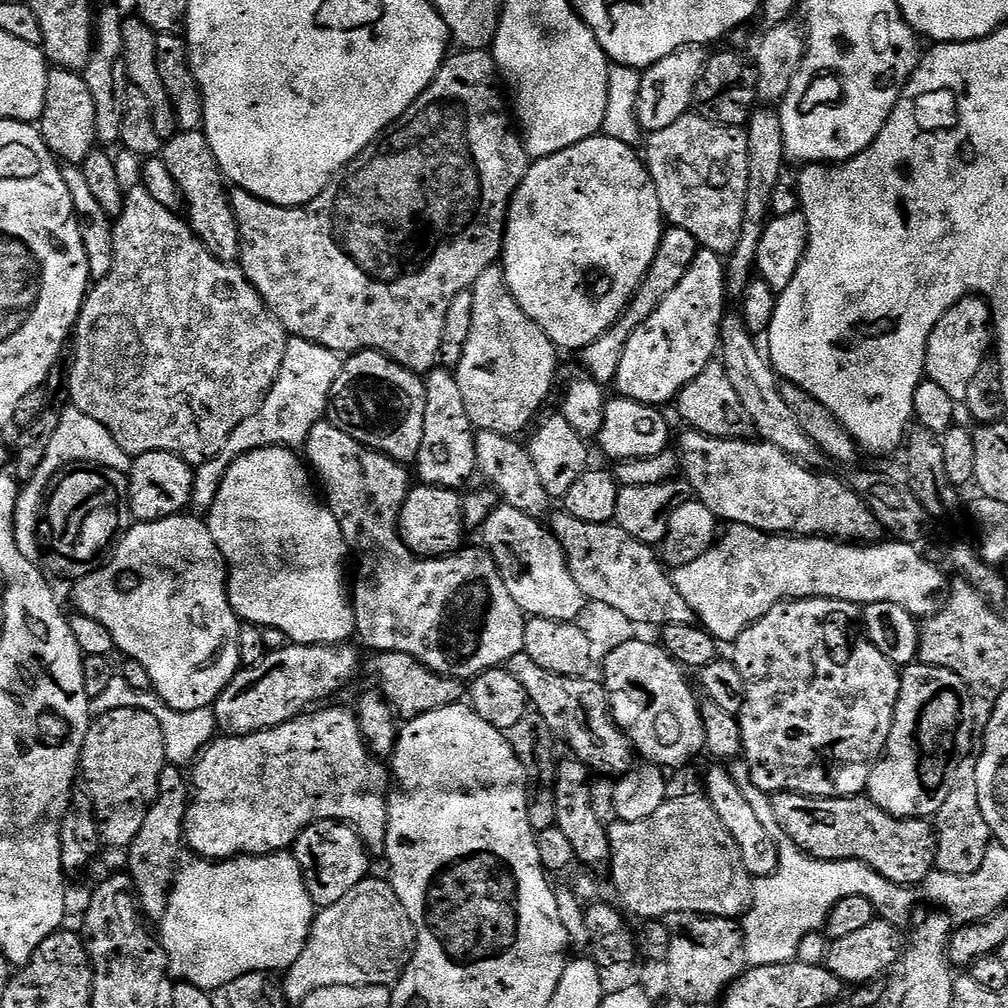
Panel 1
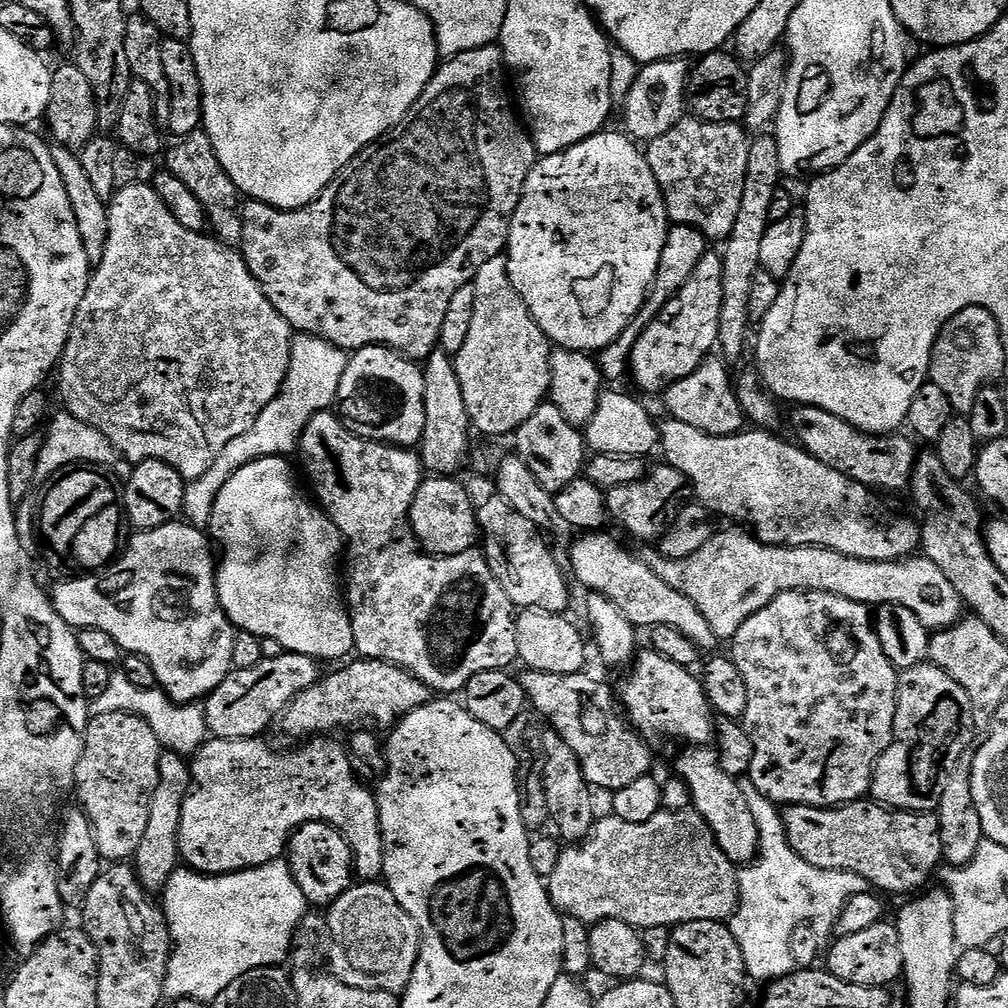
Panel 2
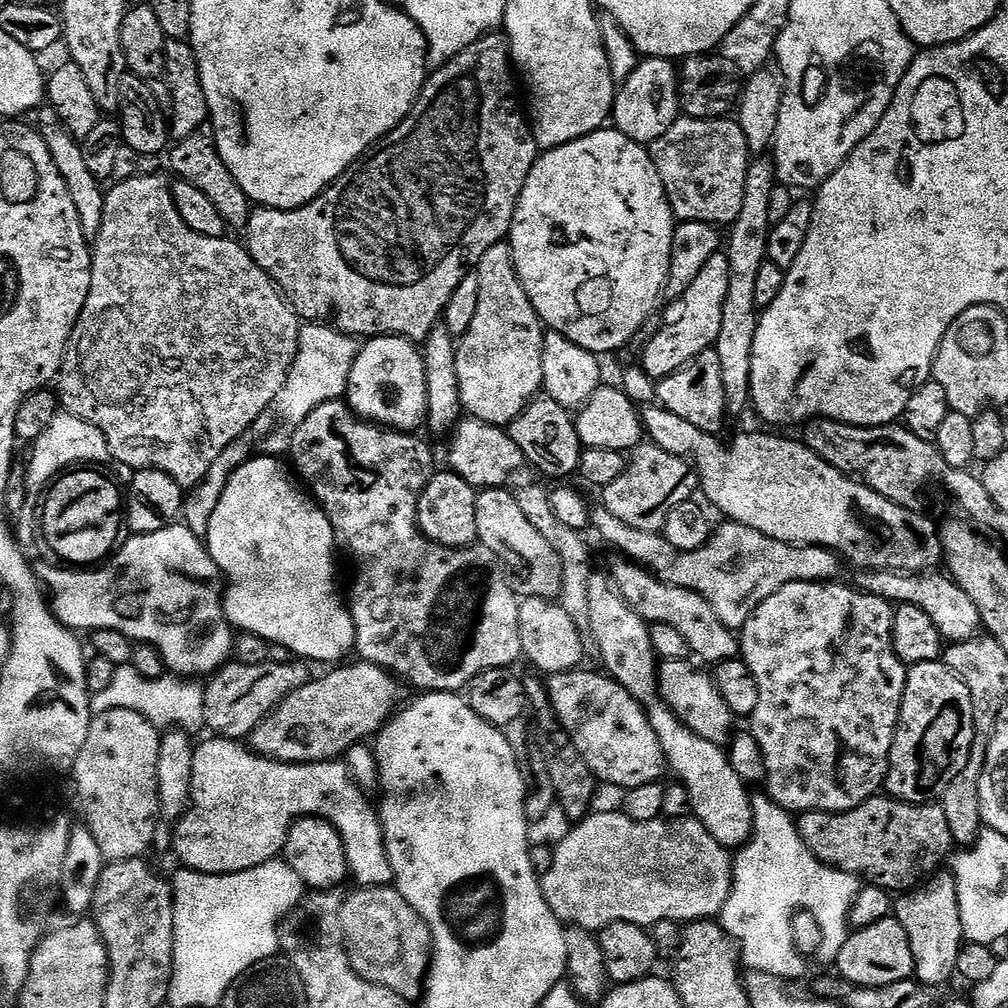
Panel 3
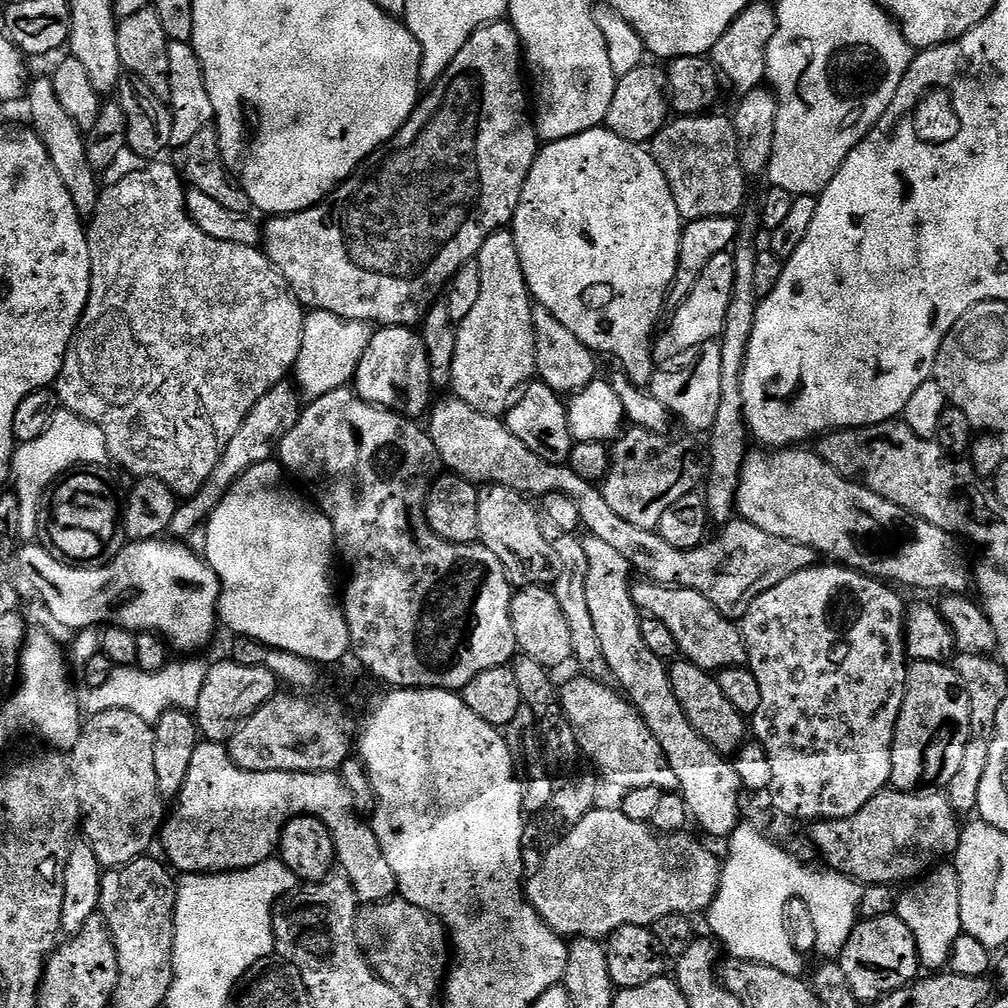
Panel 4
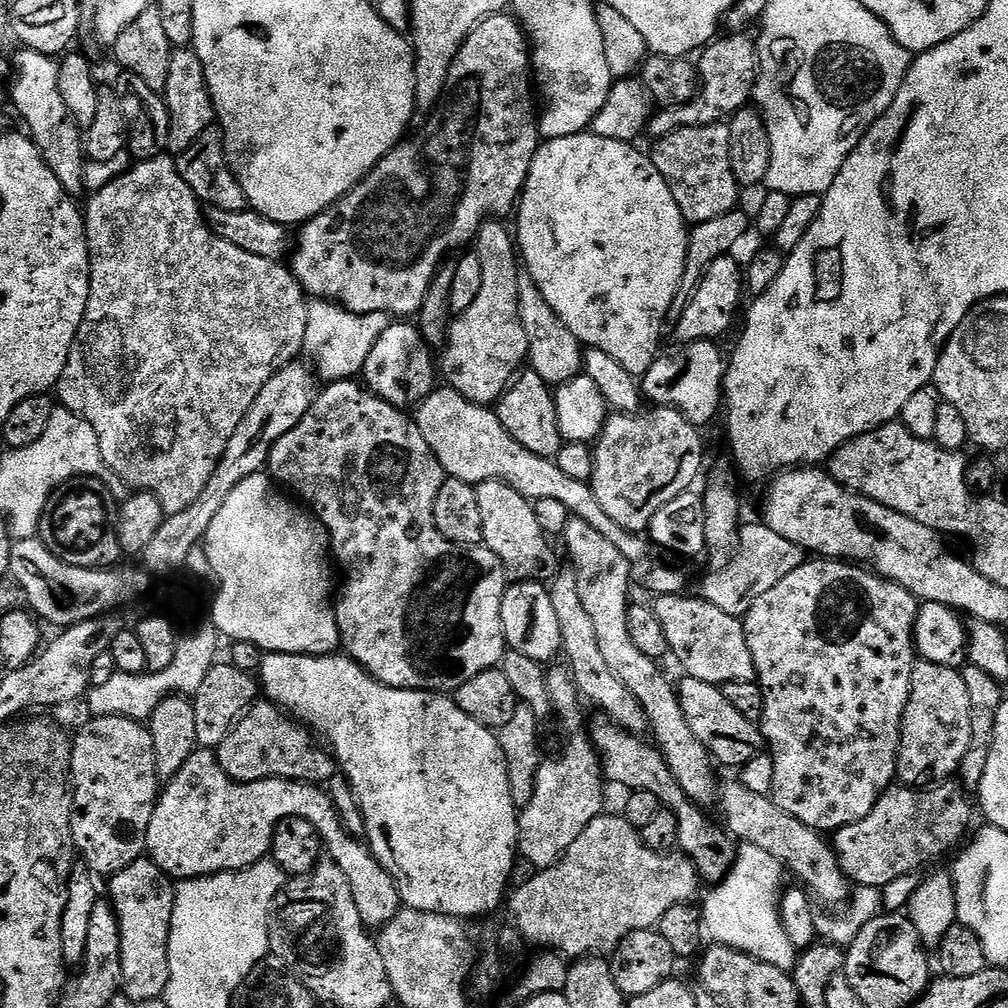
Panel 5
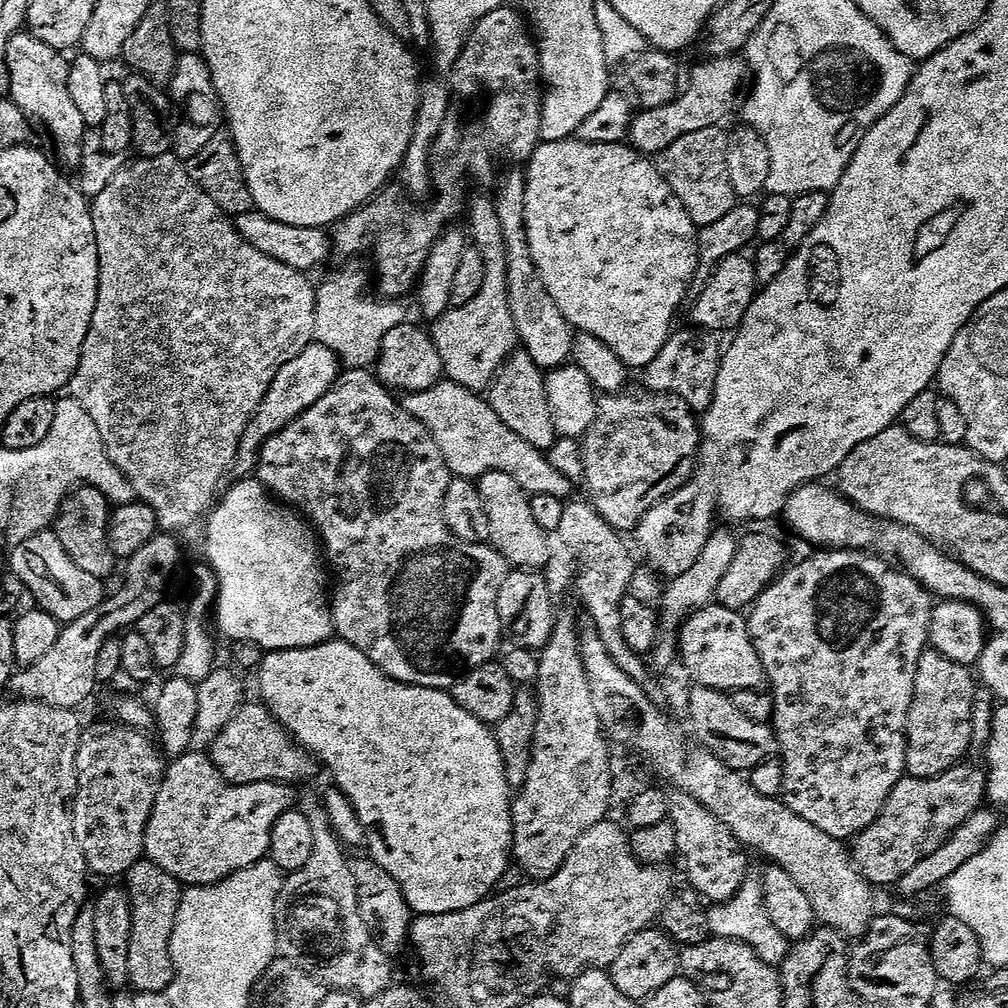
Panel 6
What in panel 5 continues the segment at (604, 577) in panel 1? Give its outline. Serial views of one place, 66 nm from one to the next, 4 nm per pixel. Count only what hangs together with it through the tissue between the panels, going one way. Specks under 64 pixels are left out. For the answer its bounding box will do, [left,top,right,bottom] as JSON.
[654,594,756,686]

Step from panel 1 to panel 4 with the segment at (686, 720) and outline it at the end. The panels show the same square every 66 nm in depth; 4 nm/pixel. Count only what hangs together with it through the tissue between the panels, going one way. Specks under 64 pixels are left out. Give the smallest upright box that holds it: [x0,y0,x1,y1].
[670,662,750,754]

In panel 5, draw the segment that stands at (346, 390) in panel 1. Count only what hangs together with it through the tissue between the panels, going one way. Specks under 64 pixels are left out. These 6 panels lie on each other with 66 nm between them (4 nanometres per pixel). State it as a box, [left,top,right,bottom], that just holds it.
[362,322,438,410]

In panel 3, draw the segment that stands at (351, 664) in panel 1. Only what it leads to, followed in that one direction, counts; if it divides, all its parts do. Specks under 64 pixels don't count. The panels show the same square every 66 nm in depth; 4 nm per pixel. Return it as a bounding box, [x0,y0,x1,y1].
[204,662,310,742]

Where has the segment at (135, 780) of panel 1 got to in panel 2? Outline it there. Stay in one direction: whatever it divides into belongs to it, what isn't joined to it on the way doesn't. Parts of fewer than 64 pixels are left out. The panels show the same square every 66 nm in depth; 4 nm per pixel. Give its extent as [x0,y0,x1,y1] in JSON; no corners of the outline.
[74,712,161,862]

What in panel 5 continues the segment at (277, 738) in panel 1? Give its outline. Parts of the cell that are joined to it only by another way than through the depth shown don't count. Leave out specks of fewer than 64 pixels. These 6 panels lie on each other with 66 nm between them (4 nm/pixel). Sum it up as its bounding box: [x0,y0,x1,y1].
[146,750,402,930]

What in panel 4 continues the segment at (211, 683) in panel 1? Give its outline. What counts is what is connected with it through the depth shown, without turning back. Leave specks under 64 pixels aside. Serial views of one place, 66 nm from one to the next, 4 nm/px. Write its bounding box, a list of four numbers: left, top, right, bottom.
[14,538,220,654]

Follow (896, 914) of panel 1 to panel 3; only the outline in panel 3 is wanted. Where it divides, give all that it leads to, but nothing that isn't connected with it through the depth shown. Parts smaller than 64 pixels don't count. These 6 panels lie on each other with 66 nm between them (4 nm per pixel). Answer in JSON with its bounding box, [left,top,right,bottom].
[718,794,862,982]

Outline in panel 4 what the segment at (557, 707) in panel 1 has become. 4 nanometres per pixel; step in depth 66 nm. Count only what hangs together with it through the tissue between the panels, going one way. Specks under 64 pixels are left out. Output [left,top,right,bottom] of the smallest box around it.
[558,676,678,794]

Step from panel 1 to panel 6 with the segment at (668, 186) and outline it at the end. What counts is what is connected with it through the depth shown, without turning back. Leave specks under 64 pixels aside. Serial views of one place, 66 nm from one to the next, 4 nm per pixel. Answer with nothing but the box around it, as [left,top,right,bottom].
[655,127,738,229]

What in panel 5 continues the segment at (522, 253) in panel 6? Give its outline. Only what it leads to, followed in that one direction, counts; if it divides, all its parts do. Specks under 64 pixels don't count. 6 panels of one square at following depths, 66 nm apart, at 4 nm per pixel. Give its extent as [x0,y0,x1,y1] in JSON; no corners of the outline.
[518,278,584,386]

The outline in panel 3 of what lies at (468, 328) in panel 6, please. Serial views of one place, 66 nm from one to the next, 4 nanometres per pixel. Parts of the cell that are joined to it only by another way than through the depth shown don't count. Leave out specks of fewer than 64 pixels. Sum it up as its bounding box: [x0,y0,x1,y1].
[456,243,546,429]

